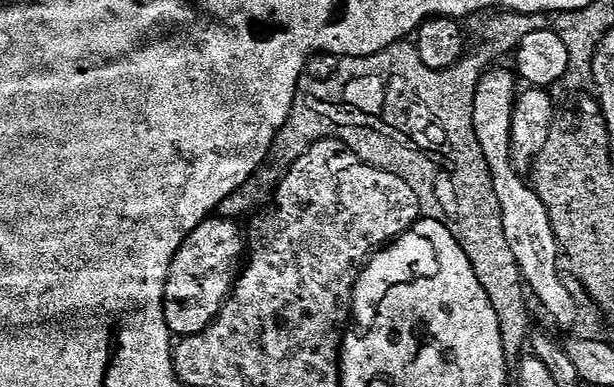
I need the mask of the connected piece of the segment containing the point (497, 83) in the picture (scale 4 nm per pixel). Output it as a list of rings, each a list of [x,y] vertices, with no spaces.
[[[503,66],[490,68],[477,83],[471,104],[471,130],[490,172],[493,191],[496,192],[497,203],[501,207],[503,234],[509,242],[514,261],[518,263],[522,280],[559,326],[571,327],[577,321],[579,309],[570,289],[561,281],[558,265],[561,262],[561,250],[552,229],[548,209],[526,178],[513,167],[510,154],[511,119],[519,86],[515,83],[516,74],[511,69],[509,71],[501,67]]]

